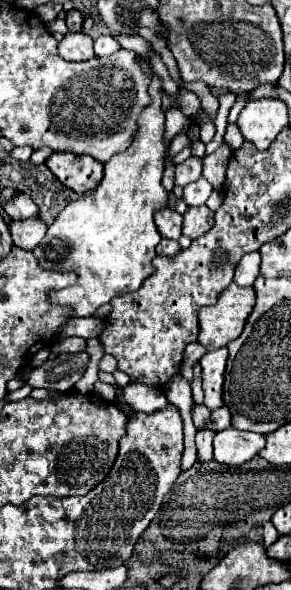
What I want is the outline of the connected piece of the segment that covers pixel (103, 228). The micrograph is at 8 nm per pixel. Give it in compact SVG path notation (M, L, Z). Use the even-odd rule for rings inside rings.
M155 74L149 94L151 104L141 112L139 130L131 146L105 164L105 174L97 190L69 202L59 212L43 242L33 250L41 268L55 272L71 270L77 274L75 286L63 288L51 296L55 304L71 306L75 318L93 316L99 306L121 294L135 292L149 272L153 272L151 260L157 256L155 246L161 242L153 212L167 204L167 192L161 186L165 168L165 114L161 108L161 80Z

